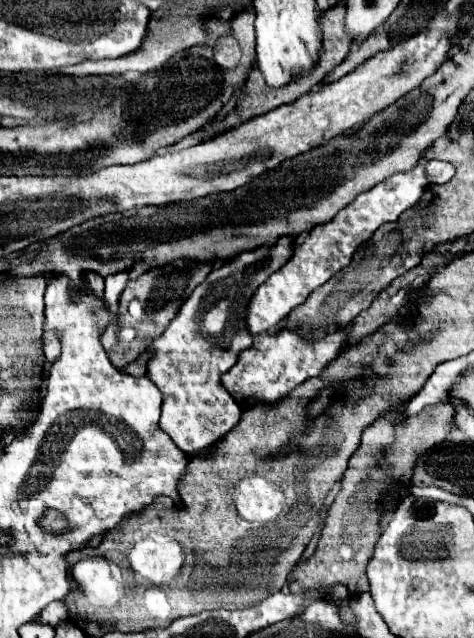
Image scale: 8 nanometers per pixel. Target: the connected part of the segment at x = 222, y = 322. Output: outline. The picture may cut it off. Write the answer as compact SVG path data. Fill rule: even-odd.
M282 236L274 244L240 252L216 266L186 298L164 334L152 342L154 354L148 360L146 376L162 392L160 428L188 456L214 446L240 420L242 410L224 392L220 378L236 364L238 354L254 344L254 336L246 328L246 308L252 294L270 274L288 262L296 244L298 238Z

